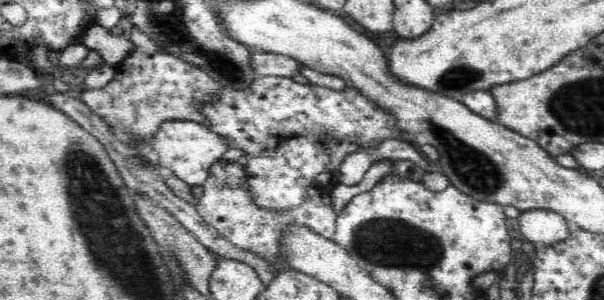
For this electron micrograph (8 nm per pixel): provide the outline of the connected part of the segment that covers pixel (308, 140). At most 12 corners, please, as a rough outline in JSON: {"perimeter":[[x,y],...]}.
{"perimeter":[[262,76],[199,103],[250,197],[297,208],[345,156],[404,140],[391,113]]}

